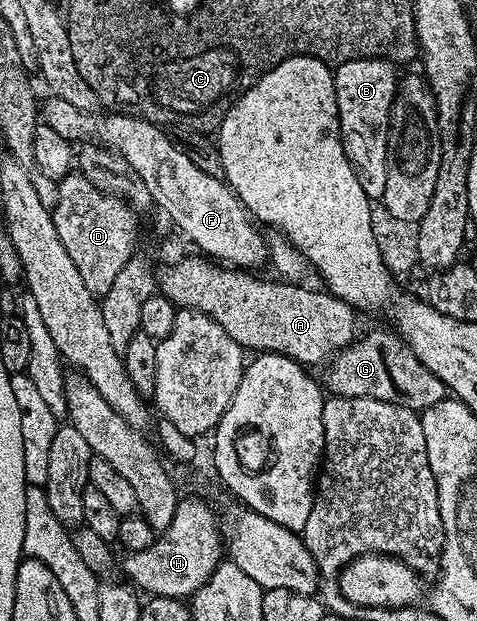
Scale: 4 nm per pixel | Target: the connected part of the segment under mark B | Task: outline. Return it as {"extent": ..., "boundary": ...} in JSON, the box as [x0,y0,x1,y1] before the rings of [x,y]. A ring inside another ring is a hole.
{"extent":[333,60,400,202],"boundary":[[[350,60],[338,65],[333,72],[339,137],[343,143],[345,158],[349,158],[353,174],[357,174],[357,182],[361,182],[361,190],[365,190],[372,202],[382,201],[385,194],[385,178],[389,178],[389,118],[400,81],[395,72],[396,65],[390,60]]]}

